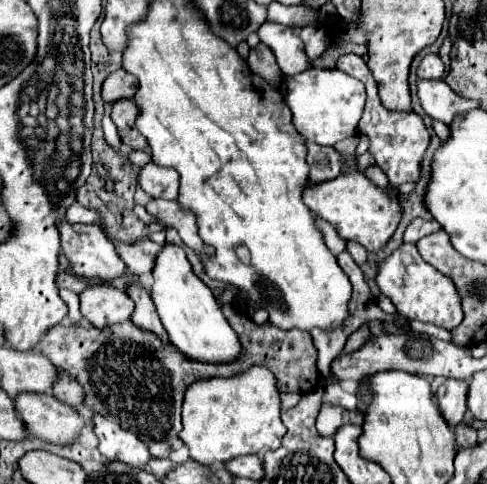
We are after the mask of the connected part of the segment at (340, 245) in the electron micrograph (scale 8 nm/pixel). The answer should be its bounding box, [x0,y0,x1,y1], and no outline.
[316,217,346,255]

